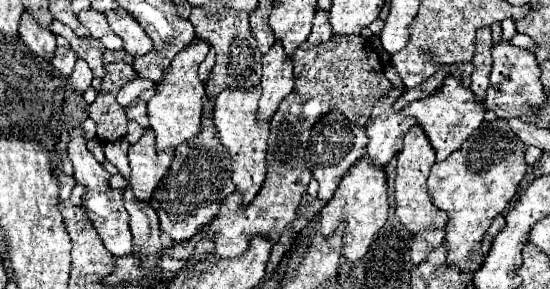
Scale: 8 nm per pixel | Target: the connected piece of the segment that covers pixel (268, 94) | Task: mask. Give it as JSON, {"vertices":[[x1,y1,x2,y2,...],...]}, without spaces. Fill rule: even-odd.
{"vertices":[[276,42,264,54,264,70,262,70,262,98,258,106,260,122,270,122,278,104,292,92,294,76,292,76,292,60,284,54,280,42]]}

